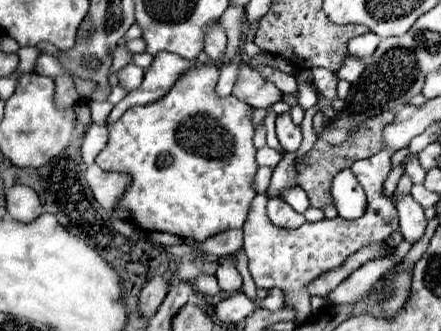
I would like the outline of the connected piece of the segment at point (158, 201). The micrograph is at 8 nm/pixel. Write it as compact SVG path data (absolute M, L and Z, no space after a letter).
M190 69L160 101L132 107L118 121L108 123L108 145L96 157L96 165L104 171L126 171L132 175L132 185L120 199L118 207L128 209L132 221L142 231L166 231L176 237L202 243L212 235L228 229L240 229L244 225L250 201L256 195L252 187L258 171L256 147L252 145L254 109L232 95L220 99L214 93L216 83L216 69Z

